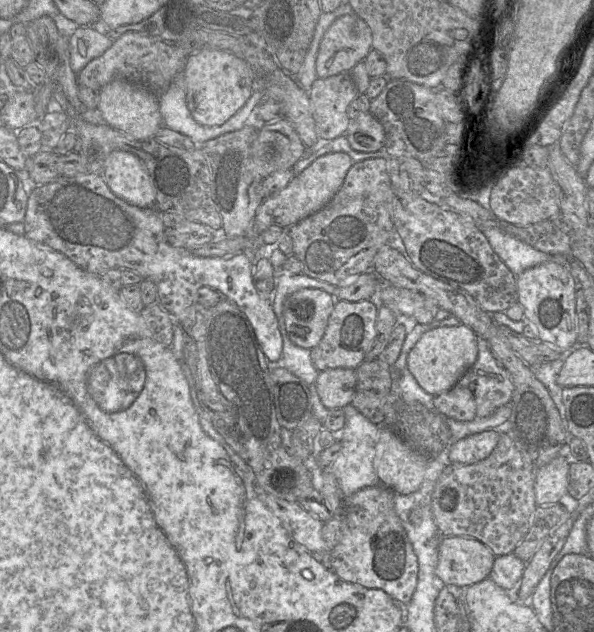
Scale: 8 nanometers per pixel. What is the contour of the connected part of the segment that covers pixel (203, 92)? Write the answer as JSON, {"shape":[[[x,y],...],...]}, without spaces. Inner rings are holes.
{"shape":[[[202,49],[191,54],[184,77],[187,107],[196,122],[208,127],[224,124],[245,105],[253,92],[253,73],[248,63],[223,50]]]}

